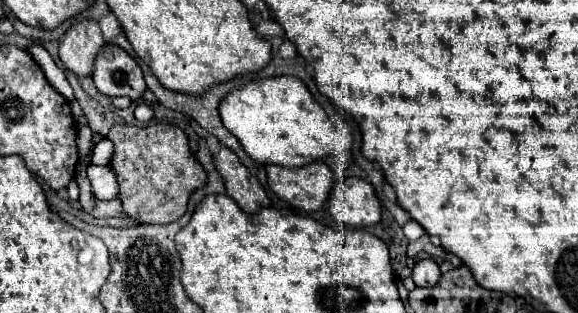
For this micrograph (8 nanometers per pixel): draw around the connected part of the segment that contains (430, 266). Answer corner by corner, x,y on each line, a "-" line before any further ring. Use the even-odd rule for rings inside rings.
421,259
415,263
411,277
413,277
417,287
429,287
429,285
435,285
439,281
441,271
433,259

